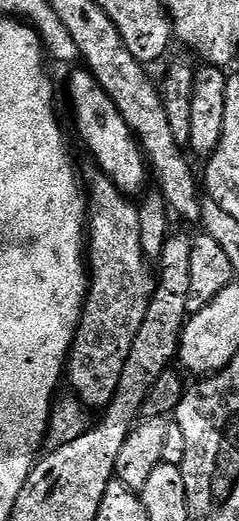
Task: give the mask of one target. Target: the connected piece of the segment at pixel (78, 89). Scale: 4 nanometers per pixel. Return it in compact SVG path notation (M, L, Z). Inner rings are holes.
M79 69L68 79L68 95L72 98L72 111L76 114L76 127L84 138L90 154L96 158L95 166L123 195L136 197L145 190L144 182L150 179L150 168L136 136L122 121L122 115L110 97L86 69ZM141 190L141 191L140 191ZM140 191L140 192L139 192Z

